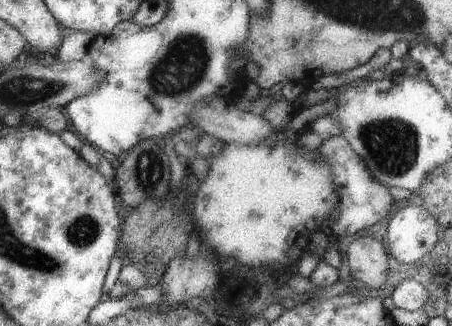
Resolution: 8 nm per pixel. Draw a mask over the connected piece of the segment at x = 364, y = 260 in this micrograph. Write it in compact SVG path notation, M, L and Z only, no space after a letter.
M369 237L355 238L346 249L347 265L354 279L374 290L386 280L385 244Z

